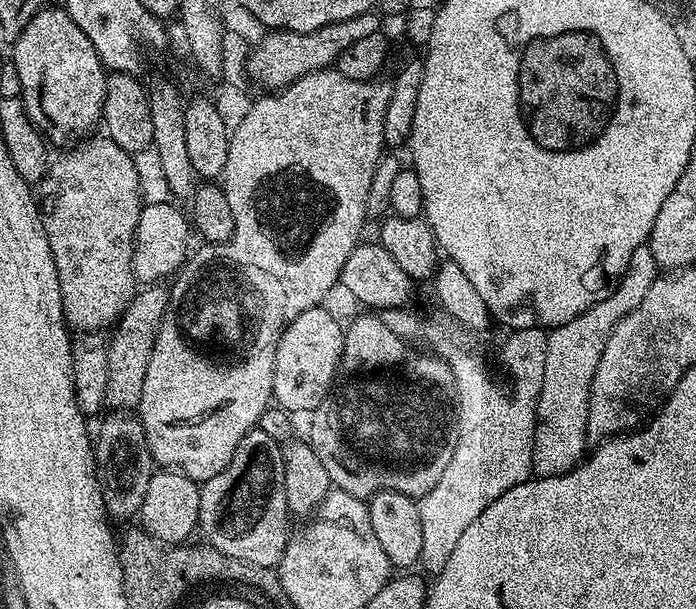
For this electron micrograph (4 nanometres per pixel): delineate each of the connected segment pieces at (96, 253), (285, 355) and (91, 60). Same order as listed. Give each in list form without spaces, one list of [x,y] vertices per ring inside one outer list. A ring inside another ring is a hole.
[[[99,135],[81,139],[61,151],[64,153],[49,163],[48,174],[42,181],[42,189],[48,195],[48,208],[46,204],[43,213],[44,229],[58,270],[64,319],[80,332],[111,329],[138,291],[138,281],[132,269],[134,234],[142,207],[138,173],[133,153],[122,150],[122,146],[109,140],[107,135]]]
[[[321,306],[298,314],[294,322],[284,327],[278,342],[278,350],[274,354],[272,398],[289,414],[311,413],[324,401],[338,375],[340,355],[344,349],[344,328],[326,309]]]
[[[53,6],[34,14],[34,18],[26,22],[11,48],[10,62],[18,70],[18,79],[22,81],[19,97],[26,106],[26,114],[30,114],[30,122],[34,122],[49,145],[71,145],[77,138],[87,137],[93,131],[91,128],[101,123],[109,73],[100,60],[98,50],[94,50],[94,42],[90,42],[90,38],[82,34],[78,22],[70,18],[68,11],[63,7]]]

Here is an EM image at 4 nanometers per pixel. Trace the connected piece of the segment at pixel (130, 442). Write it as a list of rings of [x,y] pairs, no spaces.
[[[116,410],[111,414],[105,415],[99,421],[100,436],[98,432],[98,439],[94,444],[94,451],[96,453],[96,475],[100,477],[100,493],[102,494],[102,502],[104,509],[107,510],[109,517],[113,521],[128,520],[139,513],[142,506],[142,498],[146,498],[146,486],[150,486],[150,478],[154,471],[154,461],[148,443],[144,437],[144,427],[140,421],[139,415],[133,414],[128,410]]]

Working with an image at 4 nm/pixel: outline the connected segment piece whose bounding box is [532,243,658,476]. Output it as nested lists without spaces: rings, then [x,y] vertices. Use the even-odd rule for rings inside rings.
[[[647,243],[638,246],[638,250],[630,254],[630,266],[616,283],[610,298],[602,298],[602,302],[590,306],[590,310],[578,314],[578,318],[570,318],[570,322],[548,332],[546,371],[542,373],[542,394],[538,394],[534,430],[532,470],[536,476],[566,474],[585,459],[590,444],[587,434],[590,388],[607,339],[615,324],[641,305],[657,275],[654,254],[648,249]]]

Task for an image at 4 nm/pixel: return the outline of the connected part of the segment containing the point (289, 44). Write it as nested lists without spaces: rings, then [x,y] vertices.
[[[379,11],[363,12],[361,16],[346,18],[342,22],[334,22],[322,26],[317,32],[282,32],[269,31],[249,51],[247,55],[247,75],[256,79],[264,90],[279,90],[287,84],[293,84],[311,72],[322,72],[331,69],[336,59],[346,50],[346,46],[354,46],[354,42],[366,38],[366,34],[381,31]]]

